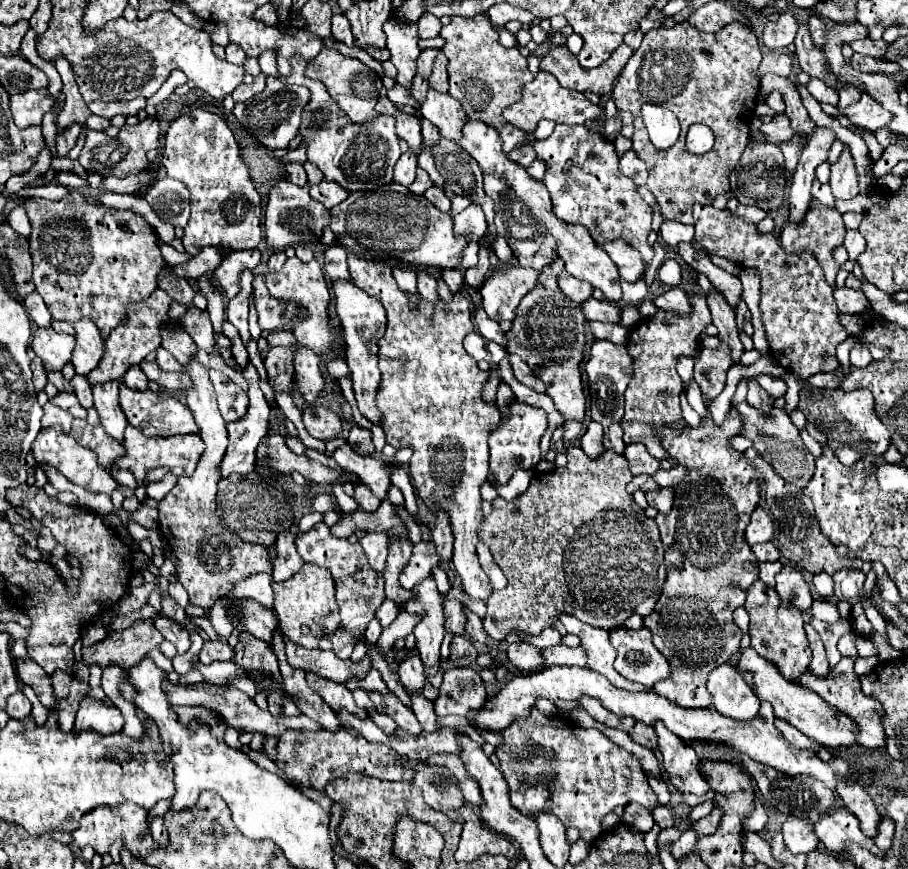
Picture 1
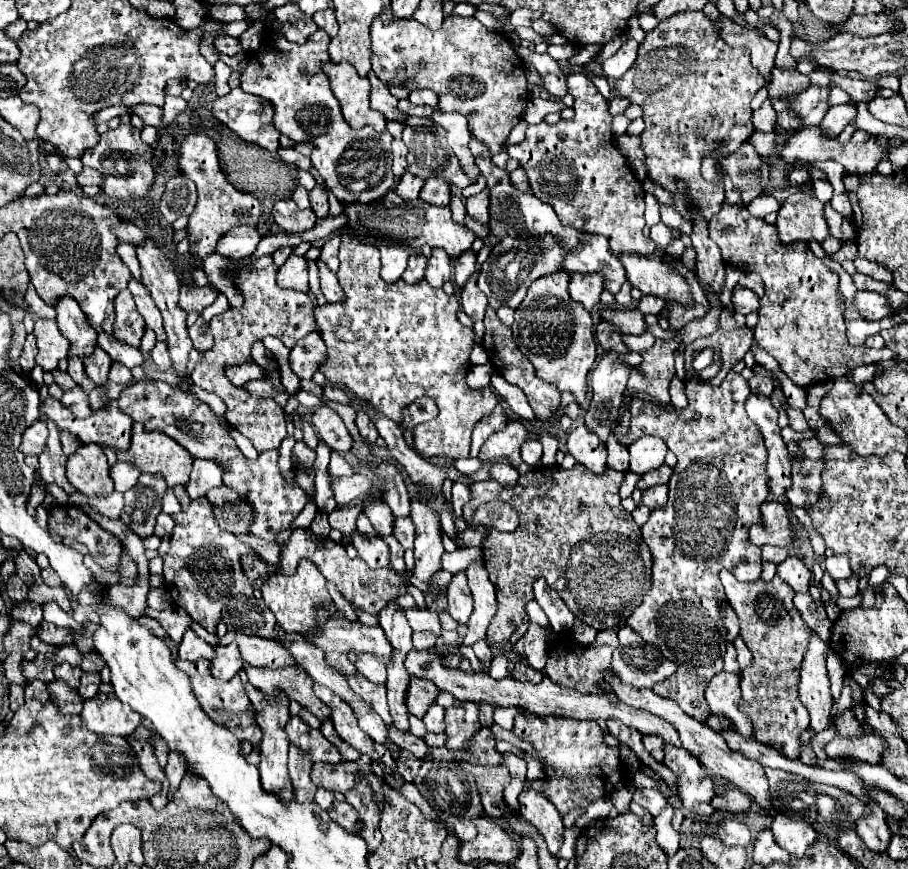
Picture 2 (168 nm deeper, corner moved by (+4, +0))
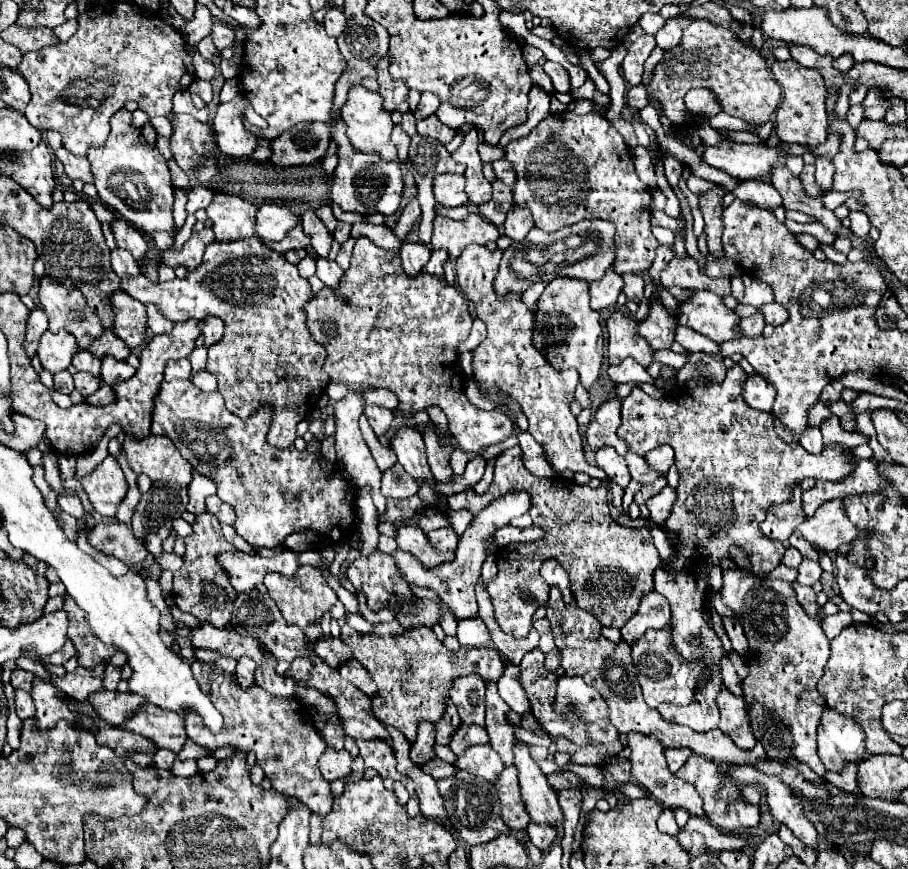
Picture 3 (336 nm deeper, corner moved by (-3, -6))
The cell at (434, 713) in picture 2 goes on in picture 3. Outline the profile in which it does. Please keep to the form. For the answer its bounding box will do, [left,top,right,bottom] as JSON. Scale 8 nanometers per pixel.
[449,723,489,755]

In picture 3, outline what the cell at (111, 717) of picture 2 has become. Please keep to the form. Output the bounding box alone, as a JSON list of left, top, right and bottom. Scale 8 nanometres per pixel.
[117,703,187,753]

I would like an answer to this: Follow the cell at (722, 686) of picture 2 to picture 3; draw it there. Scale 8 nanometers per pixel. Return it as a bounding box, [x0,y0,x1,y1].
[717,689,757,749]

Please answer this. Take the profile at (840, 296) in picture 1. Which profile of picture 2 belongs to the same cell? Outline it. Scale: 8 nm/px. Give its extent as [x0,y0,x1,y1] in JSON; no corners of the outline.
[854,291,892,321]

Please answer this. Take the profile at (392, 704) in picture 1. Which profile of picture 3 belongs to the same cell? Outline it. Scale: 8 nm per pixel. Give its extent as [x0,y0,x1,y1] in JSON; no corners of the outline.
[339,659,375,697]

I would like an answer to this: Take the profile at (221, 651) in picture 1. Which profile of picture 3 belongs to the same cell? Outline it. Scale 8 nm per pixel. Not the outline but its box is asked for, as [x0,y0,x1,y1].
[235,657,255,689]

